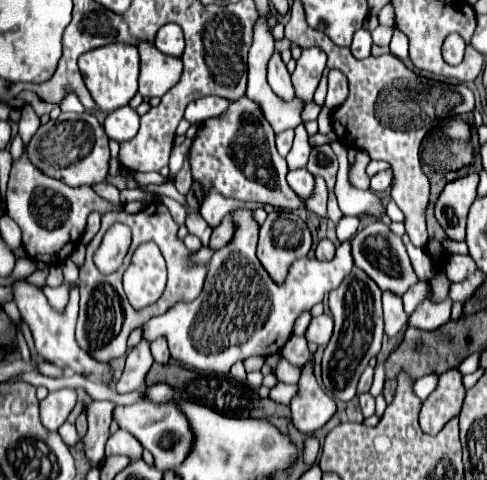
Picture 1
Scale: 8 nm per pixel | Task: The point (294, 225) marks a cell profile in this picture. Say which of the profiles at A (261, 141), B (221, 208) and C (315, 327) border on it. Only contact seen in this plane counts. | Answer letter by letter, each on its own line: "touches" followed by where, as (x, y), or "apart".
A: touches (290, 210)
B: apart
C: apart

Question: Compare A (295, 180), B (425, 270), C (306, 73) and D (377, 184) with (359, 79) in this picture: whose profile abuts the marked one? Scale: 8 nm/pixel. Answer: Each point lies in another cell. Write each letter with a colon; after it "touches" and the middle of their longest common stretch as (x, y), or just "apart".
A: apart
B: touches (412, 241)
C: touches (321, 49)
D: touches (392, 176)

